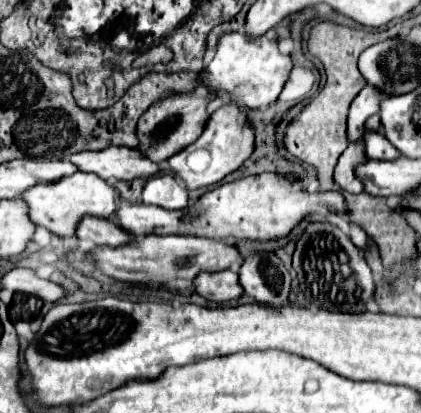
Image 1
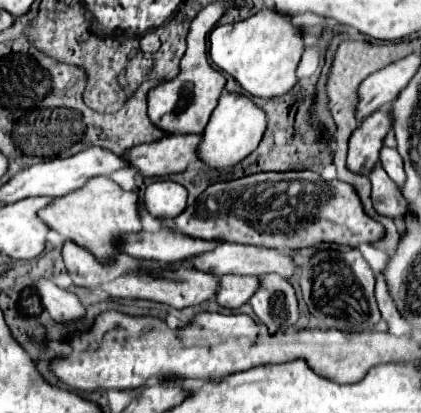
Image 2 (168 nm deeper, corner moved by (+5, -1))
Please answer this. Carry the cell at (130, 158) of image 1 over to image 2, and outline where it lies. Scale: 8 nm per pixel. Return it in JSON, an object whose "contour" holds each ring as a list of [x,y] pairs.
{"contour":[[[173,134],[157,142],[139,144],[125,156],[129,164],[145,178],[167,176],[185,172],[191,164],[199,162],[197,134]]]}

